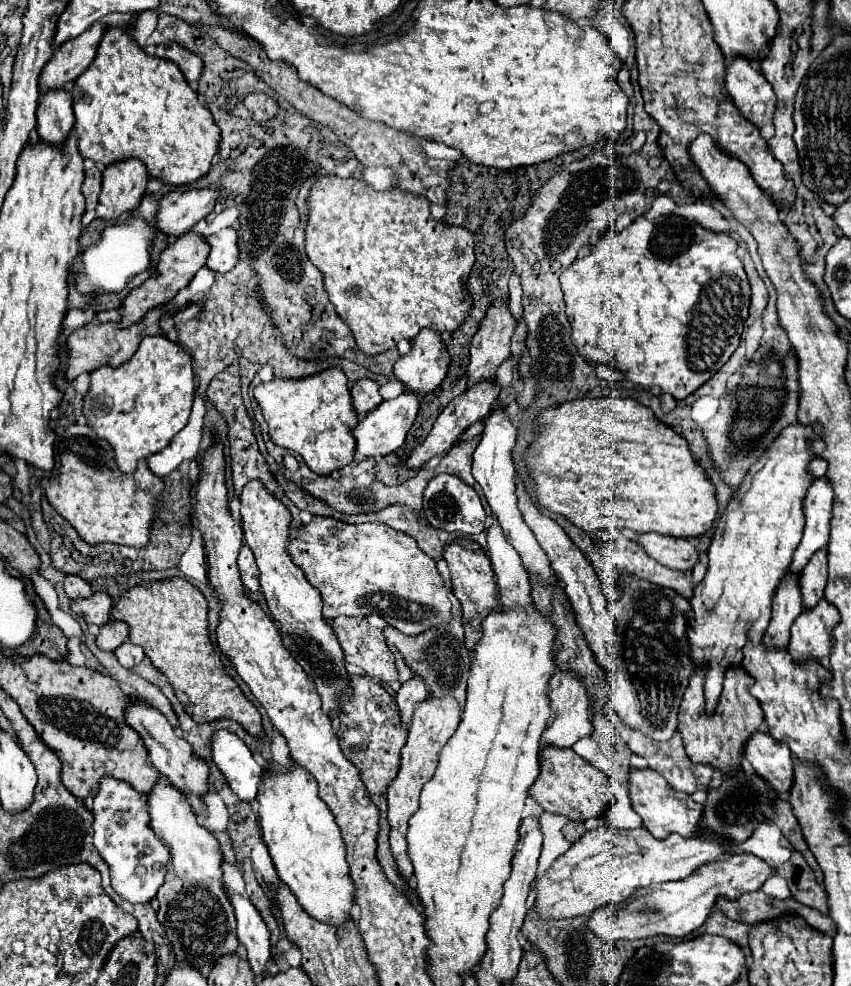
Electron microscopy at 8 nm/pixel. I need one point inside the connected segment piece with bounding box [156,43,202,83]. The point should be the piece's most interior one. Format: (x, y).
(191, 67)

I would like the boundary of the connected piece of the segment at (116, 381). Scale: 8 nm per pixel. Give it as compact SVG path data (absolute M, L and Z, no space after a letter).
M162 335L144 337L130 361L120 367L100 367L90 373L90 389L84 395L84 417L92 431L106 439L114 451L116 467L124 473L136 469L136 461L162 451L188 423L196 379L188 351Z

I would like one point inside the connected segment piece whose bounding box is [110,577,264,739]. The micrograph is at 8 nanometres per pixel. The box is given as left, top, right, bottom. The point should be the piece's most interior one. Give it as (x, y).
(168, 618)

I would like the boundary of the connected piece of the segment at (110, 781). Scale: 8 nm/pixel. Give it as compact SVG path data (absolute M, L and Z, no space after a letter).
M102 777L100 787L94 795L94 845L100 857L110 867L110 879L114 891L130 903L148 903L156 897L164 883L168 849L154 835L148 825L148 805L144 795L138 793L130 783L114 777Z

